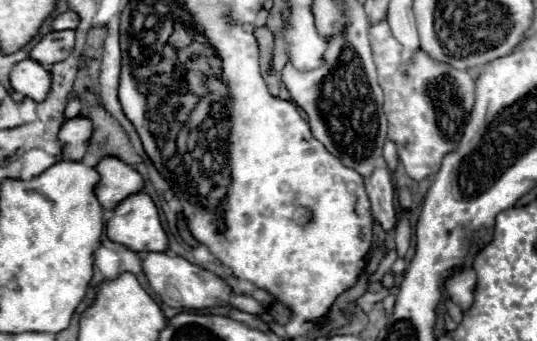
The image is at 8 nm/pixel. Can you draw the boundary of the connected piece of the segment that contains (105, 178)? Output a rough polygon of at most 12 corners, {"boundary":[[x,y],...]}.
{"boundary":[[119,158],[97,164],[95,194],[105,210],[145,190],[143,176]]}

